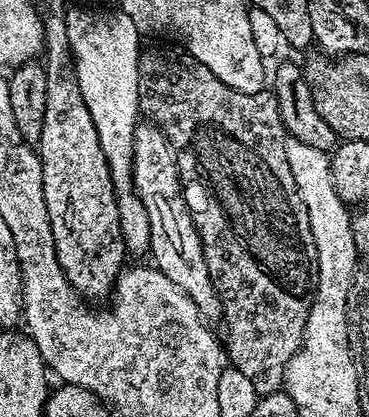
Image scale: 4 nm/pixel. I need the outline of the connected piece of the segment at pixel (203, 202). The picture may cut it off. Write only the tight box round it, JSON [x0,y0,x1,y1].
[139,48,317,397]

